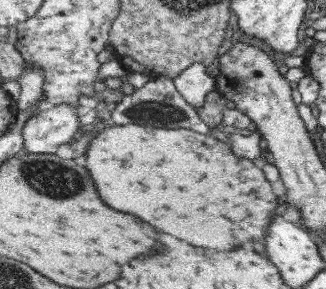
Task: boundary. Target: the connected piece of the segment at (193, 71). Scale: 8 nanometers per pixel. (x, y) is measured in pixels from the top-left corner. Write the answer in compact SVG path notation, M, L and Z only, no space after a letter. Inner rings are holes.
M197 63L184 69L184 72L174 79L178 92L195 108L204 106L206 96L217 90L217 80L214 67L206 67Z

